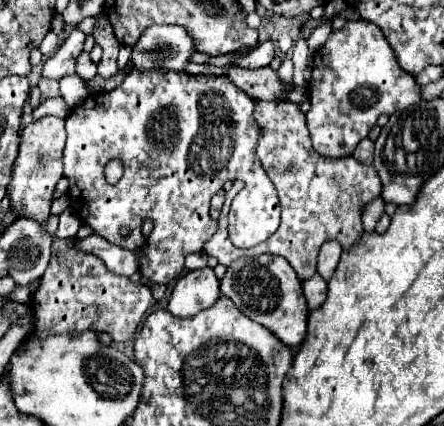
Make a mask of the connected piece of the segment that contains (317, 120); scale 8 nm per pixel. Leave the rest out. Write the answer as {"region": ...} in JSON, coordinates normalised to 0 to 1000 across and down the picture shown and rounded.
{"region":[[[782,47],[782,56],[768,70],[745,75],[736,99],[705,127],[705,169],[696,188],[700,258],[691,263],[691,300],[700,310],[705,347],[727,371],[782,371],[795,362],[800,343],[827,324],[831,305],[849,291],[858,268],[885,268],[890,258],[939,244],[944,235],[948,202],[935,197],[926,174],[899,160],[885,117],[863,89],[858,70],[827,47]]]}

